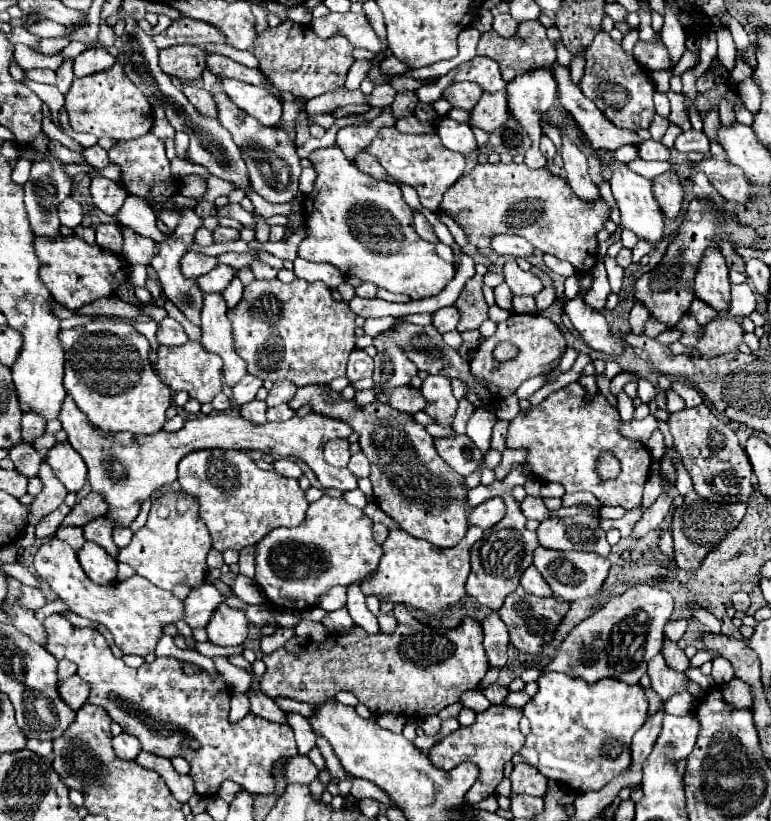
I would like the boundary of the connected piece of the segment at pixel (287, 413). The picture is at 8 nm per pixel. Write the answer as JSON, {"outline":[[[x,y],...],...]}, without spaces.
{"outline":[[[276,405],[266,411],[268,421],[286,421],[286,419],[292,419],[292,415],[296,415],[296,413],[290,411],[288,405]]]}

